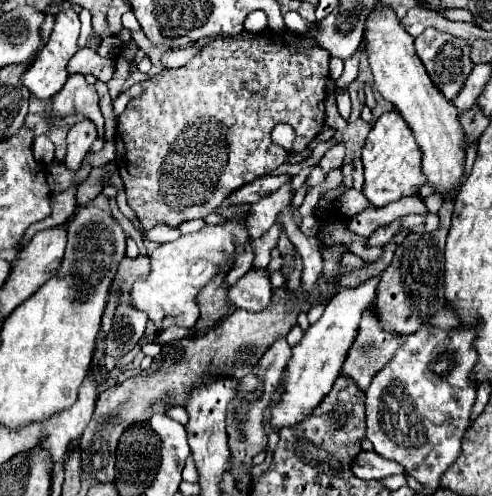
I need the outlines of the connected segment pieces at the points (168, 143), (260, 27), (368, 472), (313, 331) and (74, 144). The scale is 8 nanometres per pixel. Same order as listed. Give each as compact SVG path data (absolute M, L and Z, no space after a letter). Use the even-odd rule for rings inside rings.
M266 29L264 35L258 35L254 41L234 41L234 39L228 39L228 37L218 37L208 47L204 47L184 67L166 69L160 75L144 81L144 93L140 97L130 99L128 107L124 109L124 113L118 119L118 129L116 129L116 165L118 165L118 171L120 171L124 187L126 187L128 205L134 209L136 217L140 219L142 229L150 231L158 223L178 227L182 221L202 219L208 213L212 213L236 189L240 189L242 185L246 185L246 183L250 183L250 181L254 181L254 179L258 179L266 173L272 173L278 165L286 163L288 161L288 151L274 145L272 139L270 139L270 131L276 123L288 123L288 125L294 127L296 139L294 139L294 145L292 145L292 153L300 153L300 149L306 149L308 143L324 127L324 119L326 119L324 97L326 97L326 81L328 81L328 61L330 61L330 53L316 47L312 41L304 41L302 37L298 37L292 31L274 33L274 31Z
M252 11L244 21L244 29L254 31L254 33L264 31L266 29L266 13L264 11Z
M362 451L356 457L352 471L360 479L384 479L390 475L406 475L406 469L400 463L388 461L380 455L376 455L374 451Z
M370 277L368 281L360 283L356 289L340 289L336 293L324 315L318 319L318 323L310 325L298 345L292 347L292 357L286 365L286 391L282 395L282 401L272 409L272 427L278 431L280 427L290 427L300 423L320 401L322 397L332 389L340 365L344 365L344 357L348 357L348 349L352 347L352 341L356 341L358 325L362 321L362 315L372 307L378 277Z
M84 119L76 123L68 133L68 153L66 153L66 167L76 171L84 159L84 155L90 151L92 143L96 139L96 127L90 119Z

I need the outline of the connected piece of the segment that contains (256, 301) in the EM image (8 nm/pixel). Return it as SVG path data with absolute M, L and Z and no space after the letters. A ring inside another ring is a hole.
M264 269L248 271L232 289L228 295L230 303L238 309L256 313L260 309L266 309L272 299L272 289L268 281L268 273Z

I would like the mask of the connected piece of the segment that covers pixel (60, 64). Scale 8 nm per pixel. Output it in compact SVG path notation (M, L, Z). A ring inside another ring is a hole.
M62 5L60 11L56 13L56 23L54 23L54 29L52 29L48 43L44 45L40 55L32 61L32 65L28 65L28 69L20 77L20 83L30 91L30 95L34 95L36 99L50 99L54 93L58 93L62 89L62 85L68 79L66 63L78 51L76 49L78 33L80 33L80 19L78 19L76 9L72 5Z

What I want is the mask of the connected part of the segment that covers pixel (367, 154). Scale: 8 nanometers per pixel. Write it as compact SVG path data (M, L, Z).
M396 109L386 111L376 119L362 149L362 165L366 179L364 195L374 207L384 207L406 195L418 195L418 187L426 183L420 169L420 147L412 137L412 129L408 129L408 123L396 113Z

